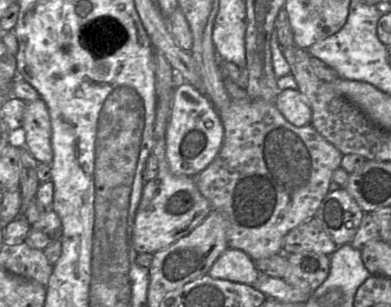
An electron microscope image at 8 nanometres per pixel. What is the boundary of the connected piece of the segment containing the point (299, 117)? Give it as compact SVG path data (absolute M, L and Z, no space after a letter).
M298 89L280 90L274 103L284 118L294 126L310 124L312 110L305 96Z

